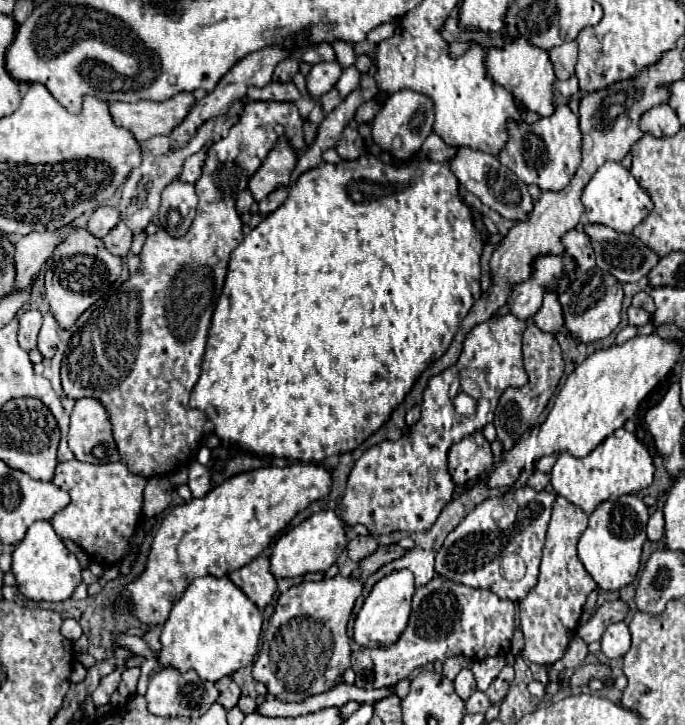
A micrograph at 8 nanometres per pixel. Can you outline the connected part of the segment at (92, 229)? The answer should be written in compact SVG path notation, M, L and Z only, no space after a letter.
M97 207L87 221L87 231L95 237L105 237L119 221L119 211L115 207Z

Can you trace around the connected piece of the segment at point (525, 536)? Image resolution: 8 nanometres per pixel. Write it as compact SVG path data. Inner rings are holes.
M529 487L515 489L503 497L483 501L445 537L443 547L435 557L435 571L451 581L469 587L489 589L501 599L521 601L537 583L541 549L545 543L553 503L555 495L549 495L547 491L533 491ZM517 511L521 511L521 519L517 517ZM509 553L521 553L527 565L523 583L509 583L501 575L501 559Z

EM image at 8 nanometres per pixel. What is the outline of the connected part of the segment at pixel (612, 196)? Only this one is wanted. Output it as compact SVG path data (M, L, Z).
M607 161L605 165L599 167L599 171L587 183L581 199L583 199L585 215L589 223L603 223L621 233L631 233L633 227L641 223L653 207L649 193L637 183L631 171L615 161Z

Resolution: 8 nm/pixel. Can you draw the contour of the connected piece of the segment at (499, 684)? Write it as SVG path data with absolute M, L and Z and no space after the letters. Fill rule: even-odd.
M495 679L487 689L487 697L491 699L491 703L499 703L507 693L509 693L509 683L503 679Z

